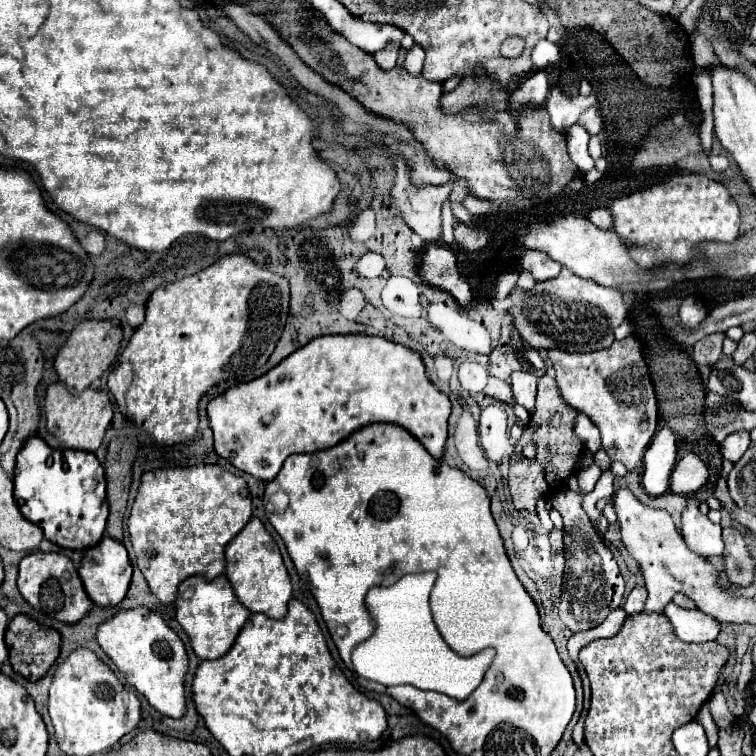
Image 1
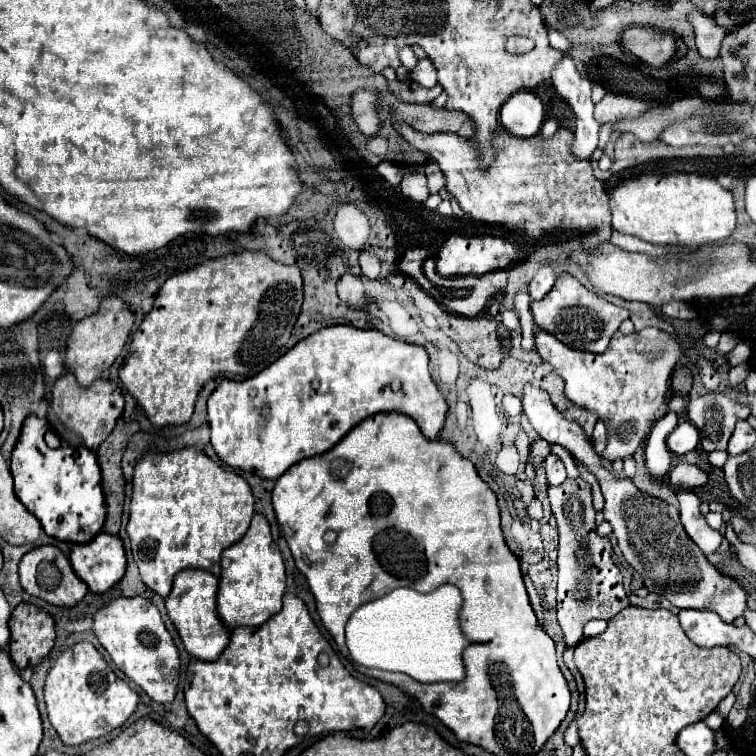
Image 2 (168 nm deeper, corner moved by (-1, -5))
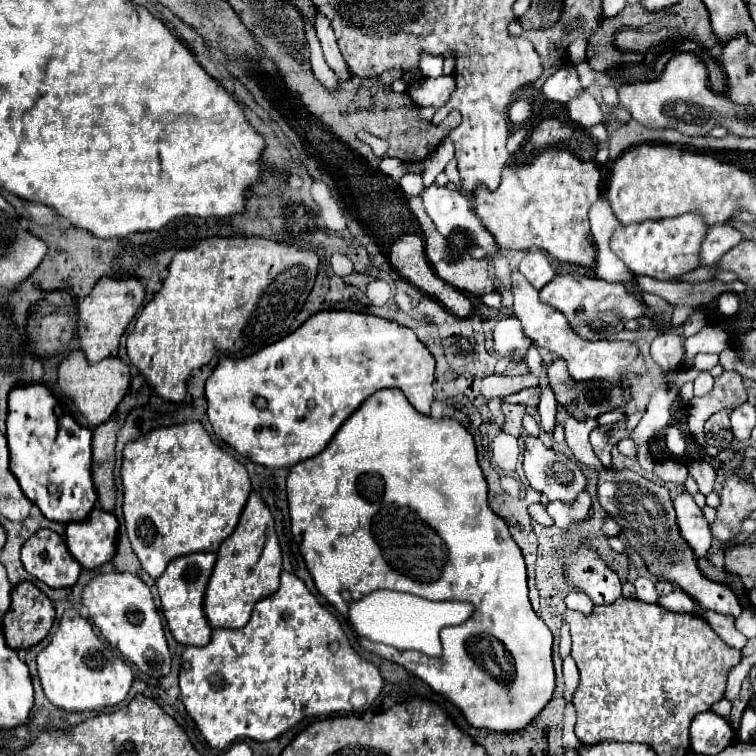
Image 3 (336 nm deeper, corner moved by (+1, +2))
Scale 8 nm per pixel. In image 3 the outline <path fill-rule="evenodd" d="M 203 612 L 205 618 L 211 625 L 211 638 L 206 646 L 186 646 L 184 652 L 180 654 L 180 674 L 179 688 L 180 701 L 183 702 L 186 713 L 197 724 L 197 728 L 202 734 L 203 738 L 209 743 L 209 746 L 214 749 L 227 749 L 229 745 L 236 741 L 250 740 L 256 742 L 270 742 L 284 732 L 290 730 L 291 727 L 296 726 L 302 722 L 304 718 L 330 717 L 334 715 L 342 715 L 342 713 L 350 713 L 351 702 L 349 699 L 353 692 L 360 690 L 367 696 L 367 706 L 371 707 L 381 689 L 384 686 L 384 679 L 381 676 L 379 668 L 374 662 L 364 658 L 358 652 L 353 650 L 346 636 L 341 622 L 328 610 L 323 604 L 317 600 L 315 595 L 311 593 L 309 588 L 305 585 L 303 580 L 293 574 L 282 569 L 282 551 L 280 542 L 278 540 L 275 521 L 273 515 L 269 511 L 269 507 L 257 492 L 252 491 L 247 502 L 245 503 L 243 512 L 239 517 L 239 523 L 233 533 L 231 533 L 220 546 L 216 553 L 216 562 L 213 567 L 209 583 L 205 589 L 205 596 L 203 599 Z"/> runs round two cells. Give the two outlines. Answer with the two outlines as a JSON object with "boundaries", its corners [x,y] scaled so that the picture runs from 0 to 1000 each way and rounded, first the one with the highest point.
{"boundaries":[[[[333,649],[313,697],[286,731],[284,749],[271,779],[269,810],[279,832],[321,831],[329,823],[337,798],[369,779],[372,757],[373,729],[361,681],[345,656]]],[[[373,753],[369,779],[366,779],[362,786],[358,786],[358,788],[353,788],[337,798],[335,811],[332,816],[329,816],[329,823],[321,827],[321,831],[283,831],[279,835],[278,849],[275,849],[272,854],[246,854],[243,857],[243,862],[238,865],[238,892],[235,892],[235,903],[239,915],[238,927],[242,929],[241,931],[245,935],[246,943],[254,950],[258,958],[261,958],[261,963],[269,976],[276,983],[276,987],[283,991],[298,992],[312,980],[331,979],[339,981],[357,981],[370,975],[370,972],[374,972],[376,968],[384,966],[385,962],[399,955],[402,950],[413,950],[413,952],[415,952],[418,950],[452,946],[452,943],[462,944],[466,940],[466,931],[462,925],[467,915],[472,913],[485,919],[484,931],[487,935],[491,935],[500,918],[504,917],[504,911],[508,907],[508,898],[499,880],[467,860],[459,844],[451,823],[448,823],[434,804],[430,804],[430,802],[419,794],[417,787],[406,778],[403,770],[397,767],[388,757],[380,757]]]]}

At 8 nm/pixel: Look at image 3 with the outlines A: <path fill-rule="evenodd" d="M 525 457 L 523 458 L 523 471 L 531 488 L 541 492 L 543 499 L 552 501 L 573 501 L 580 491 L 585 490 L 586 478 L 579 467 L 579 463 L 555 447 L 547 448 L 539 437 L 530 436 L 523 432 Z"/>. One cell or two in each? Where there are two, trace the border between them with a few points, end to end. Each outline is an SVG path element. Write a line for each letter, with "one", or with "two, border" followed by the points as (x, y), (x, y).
A: one

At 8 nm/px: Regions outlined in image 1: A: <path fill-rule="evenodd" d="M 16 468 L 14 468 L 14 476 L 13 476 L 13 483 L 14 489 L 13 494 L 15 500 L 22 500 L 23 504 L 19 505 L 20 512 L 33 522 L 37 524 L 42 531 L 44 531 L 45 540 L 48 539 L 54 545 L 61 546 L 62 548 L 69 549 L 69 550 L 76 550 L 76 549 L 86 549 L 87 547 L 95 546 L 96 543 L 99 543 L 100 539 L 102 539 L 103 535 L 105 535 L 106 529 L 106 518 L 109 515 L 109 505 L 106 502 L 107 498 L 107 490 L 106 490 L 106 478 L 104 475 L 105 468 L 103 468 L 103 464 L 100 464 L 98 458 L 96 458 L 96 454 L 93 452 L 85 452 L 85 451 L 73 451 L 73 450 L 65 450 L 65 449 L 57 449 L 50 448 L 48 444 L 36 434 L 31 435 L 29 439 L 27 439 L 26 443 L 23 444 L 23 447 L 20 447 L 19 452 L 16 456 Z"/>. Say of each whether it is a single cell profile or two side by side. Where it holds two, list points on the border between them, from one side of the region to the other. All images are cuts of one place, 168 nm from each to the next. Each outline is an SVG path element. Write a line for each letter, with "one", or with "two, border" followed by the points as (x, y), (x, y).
A: one

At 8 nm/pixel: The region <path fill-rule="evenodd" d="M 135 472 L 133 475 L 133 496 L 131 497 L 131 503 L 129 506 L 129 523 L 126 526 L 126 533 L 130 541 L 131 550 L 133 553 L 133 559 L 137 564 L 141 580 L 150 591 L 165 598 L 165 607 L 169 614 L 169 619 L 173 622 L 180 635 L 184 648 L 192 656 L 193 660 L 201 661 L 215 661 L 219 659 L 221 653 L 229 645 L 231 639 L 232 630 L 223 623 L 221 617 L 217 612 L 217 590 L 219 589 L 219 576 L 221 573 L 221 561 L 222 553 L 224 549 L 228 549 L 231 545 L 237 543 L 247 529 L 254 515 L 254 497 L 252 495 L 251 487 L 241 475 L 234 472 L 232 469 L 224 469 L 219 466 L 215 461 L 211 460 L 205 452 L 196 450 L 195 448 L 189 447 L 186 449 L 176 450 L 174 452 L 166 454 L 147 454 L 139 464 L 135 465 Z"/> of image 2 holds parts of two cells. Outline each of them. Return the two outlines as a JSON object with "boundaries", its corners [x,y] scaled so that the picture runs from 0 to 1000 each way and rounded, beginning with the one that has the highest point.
{"boundaries":[[[[254,591],[220,601],[194,601],[179,615],[177,622],[176,656],[167,705],[173,714],[176,739],[192,775],[208,787],[221,791],[231,762],[241,755],[265,753],[276,755],[288,765],[295,728],[324,708],[336,681],[336,657],[328,638],[310,622],[296,620],[271,598]]],[[[250,753],[231,762],[228,779],[217,792],[224,819],[255,873],[284,874],[303,853],[307,833],[295,824],[287,810],[288,779],[290,765],[286,761],[276,755]]]]}

